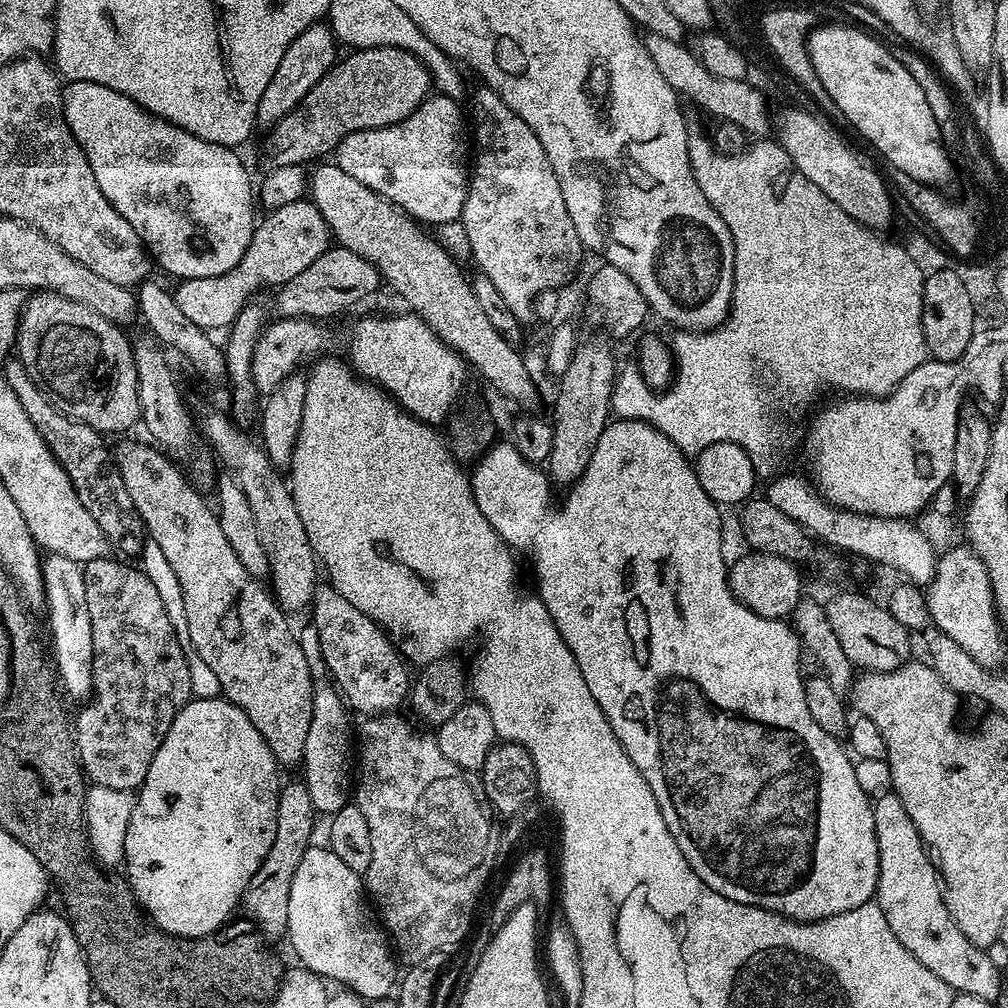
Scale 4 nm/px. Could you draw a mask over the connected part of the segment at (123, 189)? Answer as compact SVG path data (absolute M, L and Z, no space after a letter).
M69 80L63 85L62 95L64 97L64 117L82 150L86 154L86 162L90 162L90 170L94 170L94 182L98 182L98 190L106 194L110 206L134 226L138 238L143 242L145 248L153 257L156 256L232 256L239 258L246 254L246 246L250 246L250 238L254 227L252 220L252 204L254 208L254 180L248 177L246 169L240 165L240 160L235 155L233 149L206 142L190 134L183 132L181 128L175 128L168 121L161 119L160 116L154 116L147 112L141 104L134 102L126 94L118 94L110 90L110 86L102 86L96 82L86 82L85 80Z

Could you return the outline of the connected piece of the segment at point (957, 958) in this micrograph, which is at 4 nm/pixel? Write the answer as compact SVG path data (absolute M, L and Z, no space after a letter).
M891 790L885 792L885 796L875 797L872 806L874 830L876 831L876 841L878 842L878 870L880 871L880 877L876 883L875 903L879 904L882 914L886 914L886 922L890 922L890 930L894 930L894 938L898 938L898 942L902 942L902 946L906 946L906 950L910 950L910 954L914 954L914 958L918 958L918 962L922 962L922 966L926 966L926 970L934 970L934 974L938 974L938 978L942 978L942 982L949 984L957 993L968 993L970 995L977 995L978 998L996 1001L1000 996L1001 973L992 967L990 961L985 959L985 953L978 950L974 946L974 942L970 942L970 938L966 938L966 934L962 934L962 930L958 930L958 926L954 922L954 918L944 901L942 877L937 865L934 863L933 857L930 855L929 849L924 843L924 839L918 834L918 826L914 826L914 822L910 822L910 814L906 814L906 806L902 806L902 802L895 792Z

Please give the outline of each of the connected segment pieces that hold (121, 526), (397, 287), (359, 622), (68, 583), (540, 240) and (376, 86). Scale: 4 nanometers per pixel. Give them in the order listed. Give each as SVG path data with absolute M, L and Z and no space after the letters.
M19 358L9 359L3 368L3 379L8 381L10 390L14 390L14 394L18 396L18 402L22 402L22 410L26 410L30 422L34 422L34 430L38 430L62 470L66 470L74 486L74 494L78 494L82 506L98 522L99 529L109 540L111 547L116 552L120 551L121 553L117 553L121 557L139 557L146 543L144 523L138 510L134 510L134 502L130 502L130 494L126 490L126 482L122 482L113 449L108 449L108 444L104 441L107 439L90 426L72 420L57 410L46 393L32 381L30 374L26 374Z
M320 162L311 169L308 181L307 195L312 205L322 214L328 224L328 231L334 237L335 243L346 250L354 250L358 258L366 258L380 271L380 279L388 284L409 304L411 311L420 317L430 330L434 330L436 337L446 346L450 346L464 359L465 364L473 373L476 372L496 392L501 392L508 400L517 400L520 404L528 404L536 396L536 384L528 373L522 357L516 353L517 345L507 341L503 334L494 330L486 318L485 311L478 306L469 277L464 277L454 257L450 256L442 245L431 240L425 229L409 215L405 215L395 204L386 197L380 196L372 189L368 189L345 171L340 170L335 162Z
M331 584L319 585L312 596L310 605L310 622L316 626L320 637L322 656L327 664L328 672L342 694L347 705L355 711L362 712L364 716L383 715L395 711L410 692L410 675L405 667L403 655L388 636L387 632L358 607L351 605L342 594L337 592Z
M51 554L43 557L42 563L44 565L44 604L48 608L48 624L46 620L46 628L50 633L52 631L52 638L50 636L50 650L54 659L54 667L57 672L59 681L62 683L62 688L69 697L73 696L76 700L87 701L93 695L94 689L92 687L92 671L94 670L94 638L90 630L90 610L86 610L86 582L84 581L84 570L79 563L66 558L65 556L53 556Z
M480 86L473 94L472 116L476 119L474 163L458 220L464 223L464 236L478 272L494 282L514 317L531 321L538 294L570 283L586 249L570 222L558 174L538 142L538 134L487 86Z
M361 48L349 53L345 60L337 59L297 108L267 129L268 137L260 148L265 169L323 161L348 134L394 126L430 96L428 71L414 54L397 48Z

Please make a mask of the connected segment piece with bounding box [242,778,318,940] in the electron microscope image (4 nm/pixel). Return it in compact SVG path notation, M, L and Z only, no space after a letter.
M297 778L283 785L278 802L278 818L274 842L270 842L270 854L262 858L262 866L250 878L242 897L242 908L245 908L254 921L255 927L265 937L276 940L288 931L288 915L290 914L290 886L294 882L294 874L298 870L298 862L302 862L302 854L313 843L312 819L317 818L318 811L313 806L310 792L303 779Z

